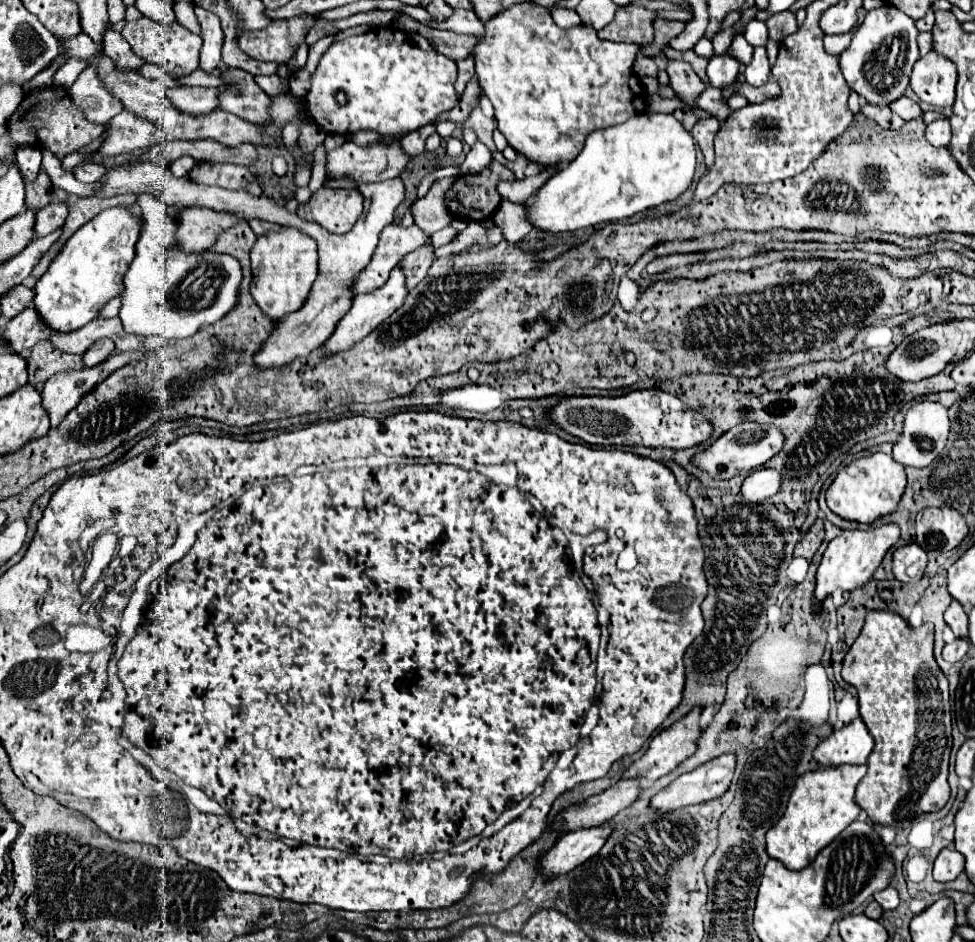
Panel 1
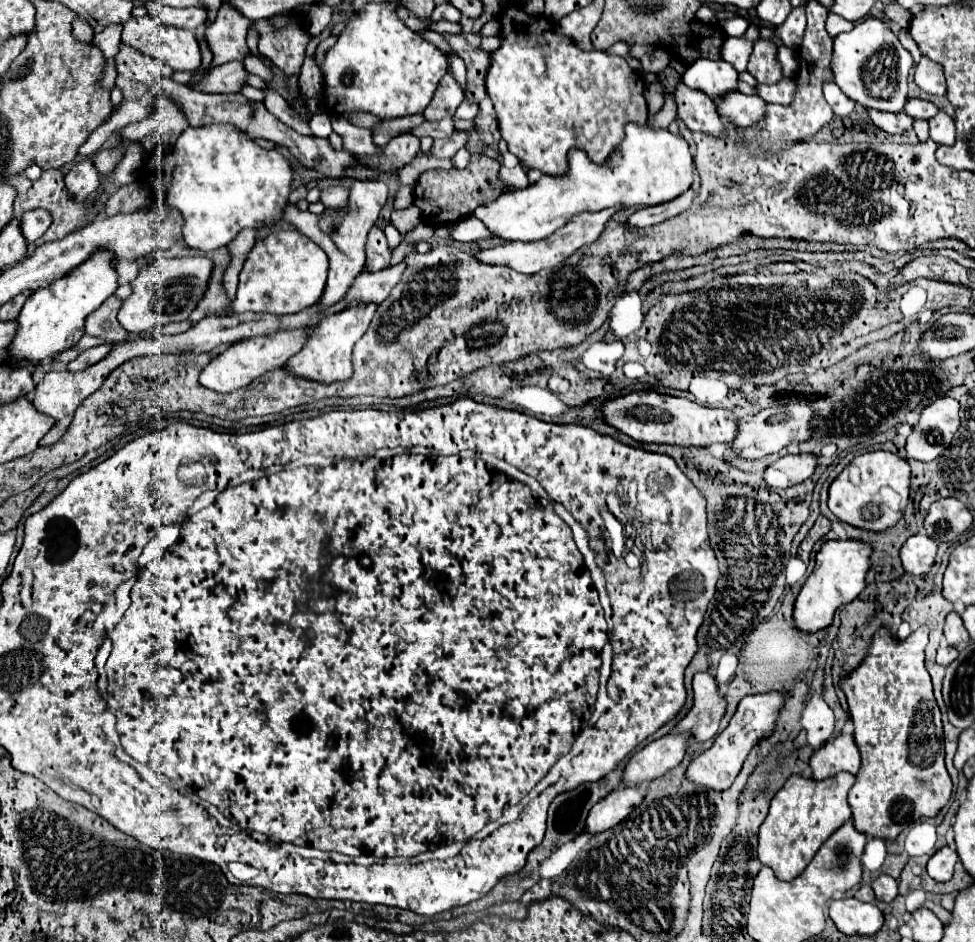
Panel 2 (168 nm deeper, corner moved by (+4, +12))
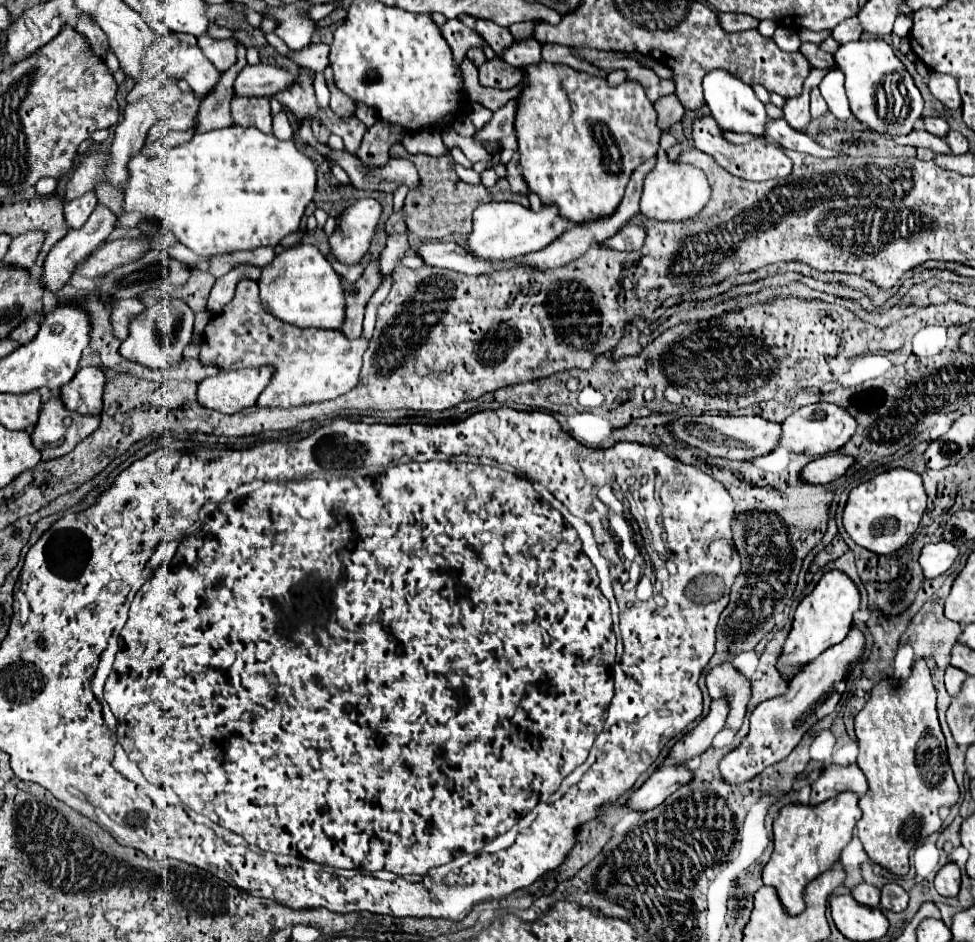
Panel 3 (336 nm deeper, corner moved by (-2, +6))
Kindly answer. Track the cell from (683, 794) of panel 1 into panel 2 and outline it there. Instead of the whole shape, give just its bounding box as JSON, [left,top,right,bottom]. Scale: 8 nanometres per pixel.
[686,694,784,790]

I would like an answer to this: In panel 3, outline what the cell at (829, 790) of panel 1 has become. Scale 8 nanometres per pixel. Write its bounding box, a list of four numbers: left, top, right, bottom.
[762,792,862,916]

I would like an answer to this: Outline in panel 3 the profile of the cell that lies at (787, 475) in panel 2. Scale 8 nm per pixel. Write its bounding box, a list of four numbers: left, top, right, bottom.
[802,454,856,484]

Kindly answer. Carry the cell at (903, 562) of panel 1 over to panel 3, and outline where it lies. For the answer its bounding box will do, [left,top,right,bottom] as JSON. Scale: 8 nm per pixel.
[920,542,958,578]

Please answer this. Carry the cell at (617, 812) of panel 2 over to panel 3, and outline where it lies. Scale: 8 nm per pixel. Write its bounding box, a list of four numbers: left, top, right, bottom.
[628,764,694,812]

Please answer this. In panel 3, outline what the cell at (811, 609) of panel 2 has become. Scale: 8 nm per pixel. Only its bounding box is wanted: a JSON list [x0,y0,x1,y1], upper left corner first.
[778,570,860,682]

